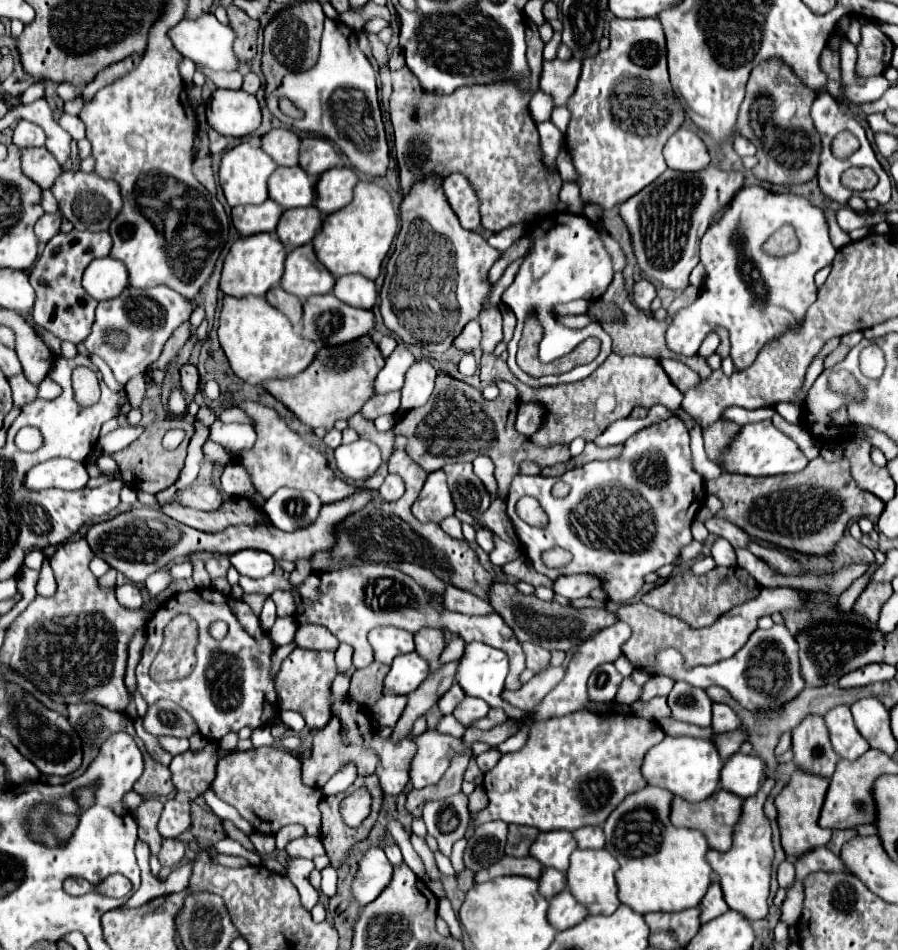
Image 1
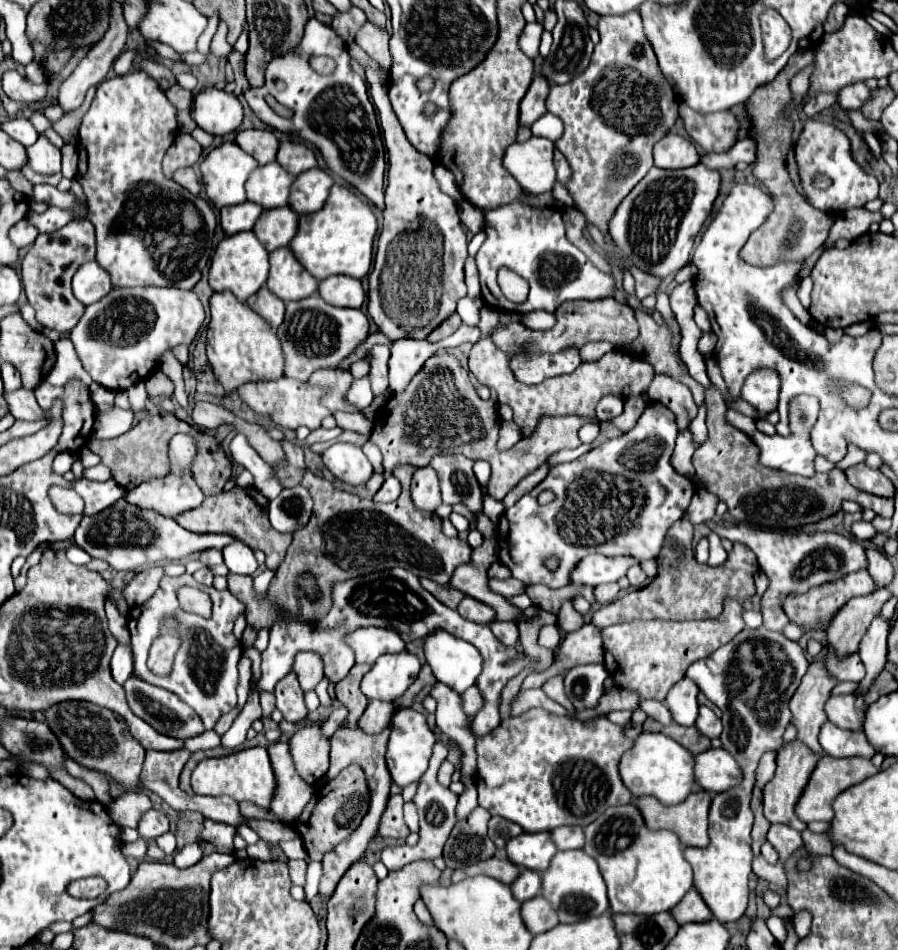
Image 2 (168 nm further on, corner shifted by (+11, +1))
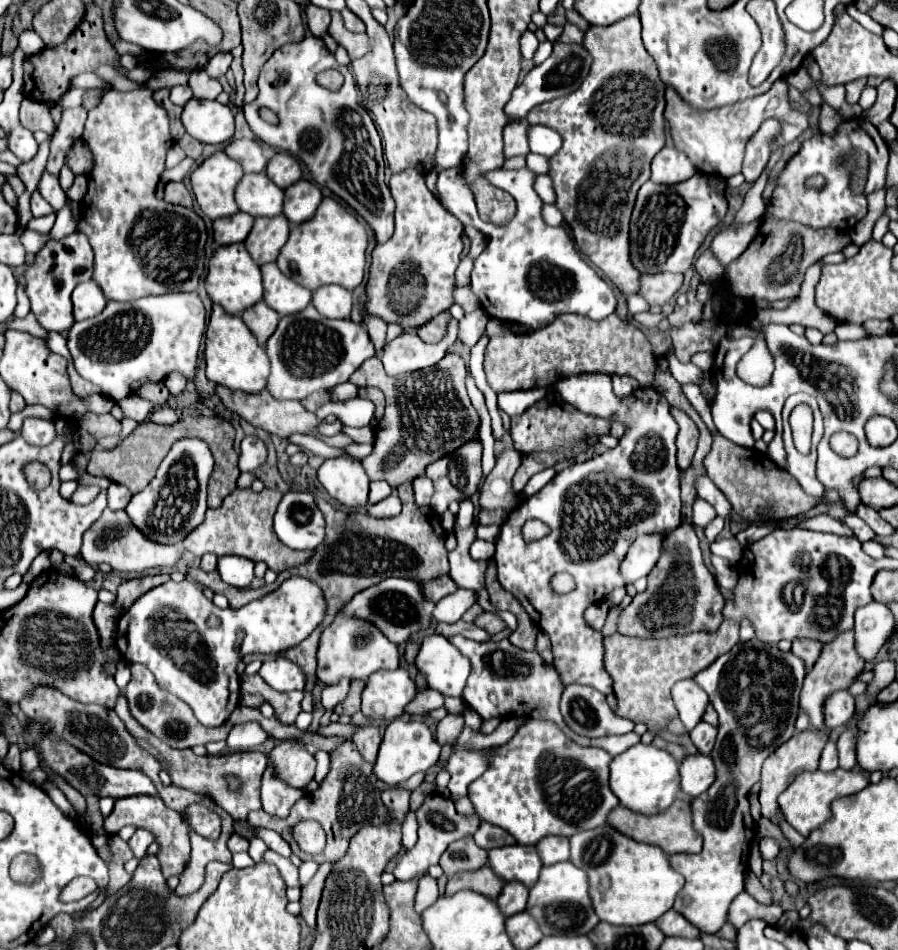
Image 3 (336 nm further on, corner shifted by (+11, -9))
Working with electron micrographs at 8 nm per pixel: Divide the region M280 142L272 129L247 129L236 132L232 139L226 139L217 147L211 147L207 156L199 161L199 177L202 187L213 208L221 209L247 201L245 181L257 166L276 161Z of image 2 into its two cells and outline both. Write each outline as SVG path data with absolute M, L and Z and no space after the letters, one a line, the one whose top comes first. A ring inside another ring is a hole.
M247 129L236 132L233 138L247 154L250 154L260 165L276 161L280 142L272 129Z
M226 139L221 145L211 147L207 156L202 157L199 162L199 177L202 181L202 187L213 208L221 209L225 206L234 206L247 201L245 181L260 164L253 156L238 146L233 139Z

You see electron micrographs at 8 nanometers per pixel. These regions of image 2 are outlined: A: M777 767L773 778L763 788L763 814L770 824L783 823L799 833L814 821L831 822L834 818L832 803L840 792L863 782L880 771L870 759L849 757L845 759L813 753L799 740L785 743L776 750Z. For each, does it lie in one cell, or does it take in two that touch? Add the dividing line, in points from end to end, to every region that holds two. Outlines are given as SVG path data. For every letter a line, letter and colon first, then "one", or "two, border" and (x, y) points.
A: two, border (821, 755), (808, 775), (799, 799), (794, 805), (796, 815), (807, 823)

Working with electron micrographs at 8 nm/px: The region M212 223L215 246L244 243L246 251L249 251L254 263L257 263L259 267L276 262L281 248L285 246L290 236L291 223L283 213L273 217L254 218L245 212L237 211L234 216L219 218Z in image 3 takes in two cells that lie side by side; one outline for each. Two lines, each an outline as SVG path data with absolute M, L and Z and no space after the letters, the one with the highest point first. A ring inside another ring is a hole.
M237 211L234 216L214 220L212 234L215 246L244 243L253 229L255 218L245 212Z
M283 213L273 217L255 218L253 229L250 229L244 242L254 263L261 267L277 261L281 248L289 239L290 225Z

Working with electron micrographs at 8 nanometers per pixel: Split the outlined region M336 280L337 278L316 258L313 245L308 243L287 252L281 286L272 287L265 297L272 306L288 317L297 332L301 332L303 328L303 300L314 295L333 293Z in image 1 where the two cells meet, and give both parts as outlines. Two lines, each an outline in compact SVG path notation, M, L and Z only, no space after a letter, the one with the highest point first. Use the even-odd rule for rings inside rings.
M313 245L287 252L281 287L305 300L314 295L333 293L337 278L316 258Z
M281 286L272 287L265 297L272 306L288 317L297 332L301 332L303 328L303 300L299 299L297 295L291 295Z

